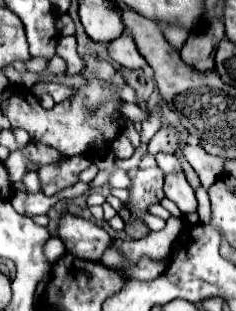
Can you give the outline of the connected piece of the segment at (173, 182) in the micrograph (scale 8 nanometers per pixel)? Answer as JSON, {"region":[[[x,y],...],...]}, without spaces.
{"region":[[[182,172],[166,174],[166,178],[164,178],[164,194],[166,194],[184,214],[196,210],[194,188],[188,184],[188,180],[186,180],[186,176],[184,176]]]}

